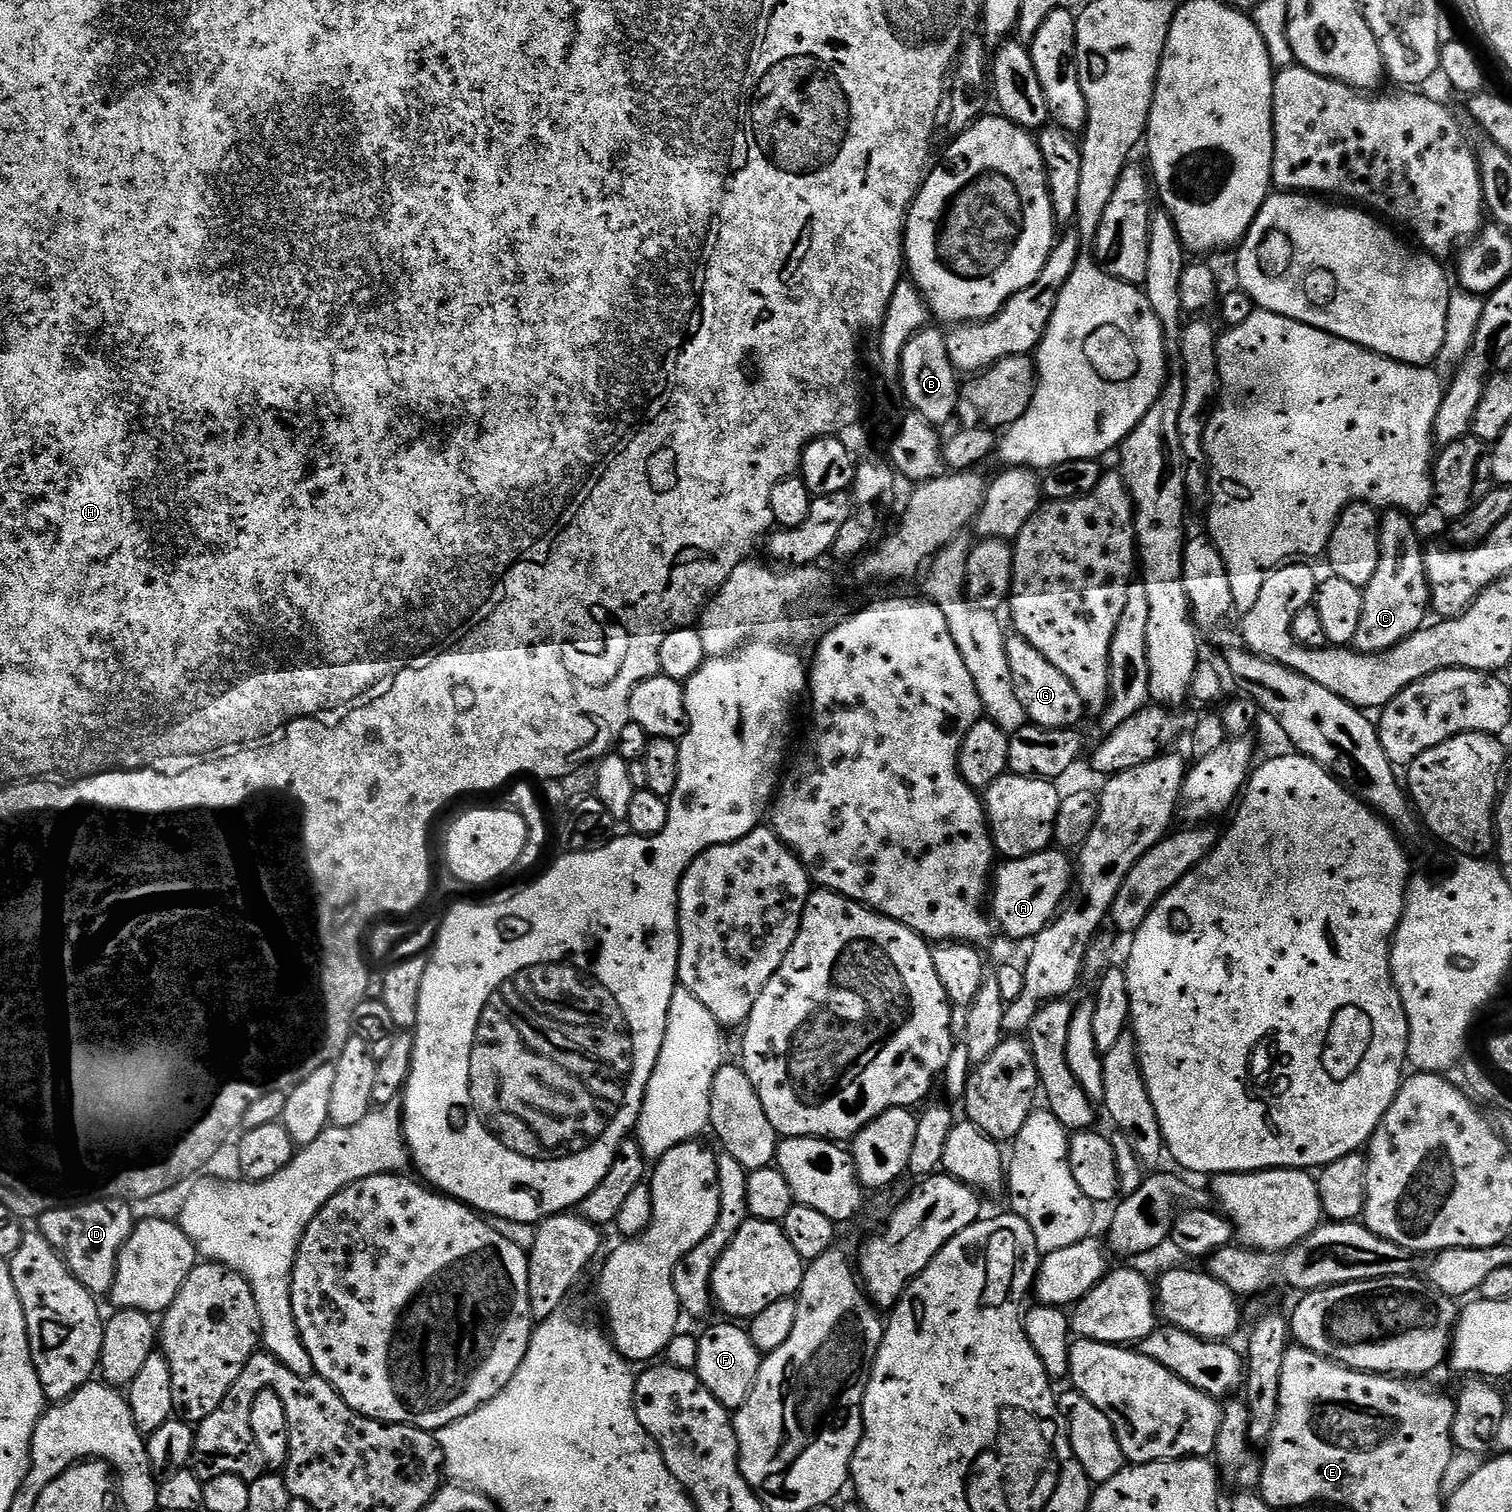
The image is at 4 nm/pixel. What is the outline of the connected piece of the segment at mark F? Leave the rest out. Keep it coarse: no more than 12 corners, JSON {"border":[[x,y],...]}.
{"border":[[739,1323],[698,1336],[695,1374],[729,1410],[741,1408],[762,1354]]}

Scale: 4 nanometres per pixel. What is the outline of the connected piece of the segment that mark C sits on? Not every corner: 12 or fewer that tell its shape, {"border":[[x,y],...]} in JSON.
{"border":[[1404,510],[1380,522],[1378,571],[1351,647],[1389,652],[1425,627],[1425,545]]}

